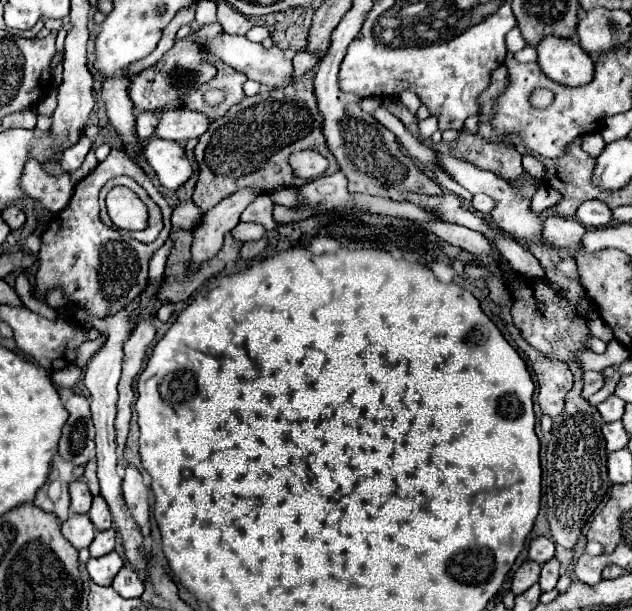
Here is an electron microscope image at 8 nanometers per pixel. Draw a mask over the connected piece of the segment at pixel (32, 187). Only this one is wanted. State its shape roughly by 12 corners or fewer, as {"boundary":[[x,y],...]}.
{"boundary":[[36,160],[26,164],[20,184],[52,214],[70,202],[70,174],[46,174]]}

